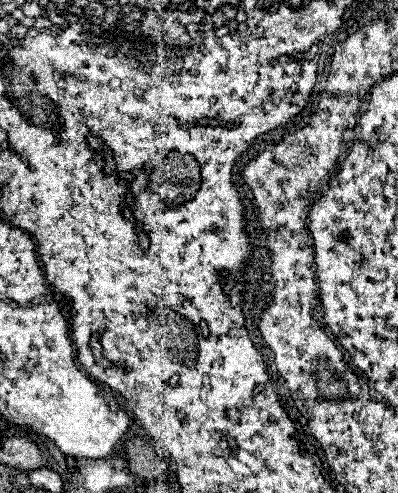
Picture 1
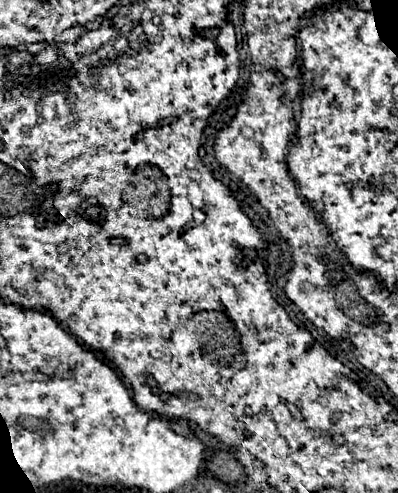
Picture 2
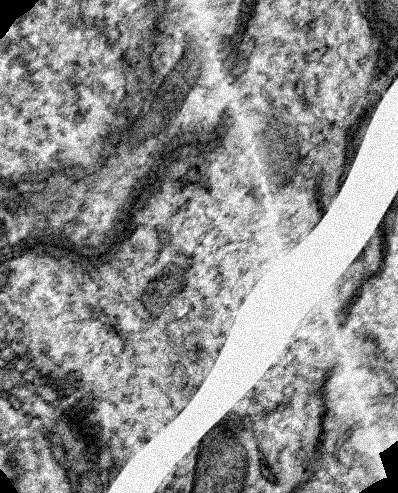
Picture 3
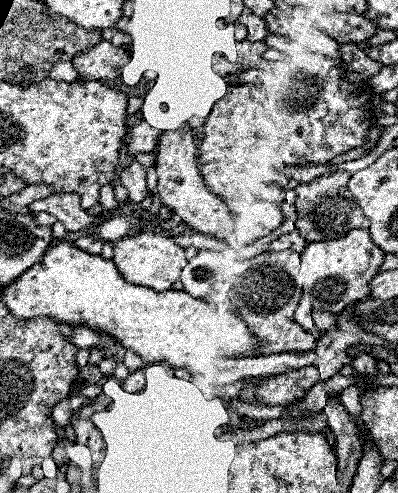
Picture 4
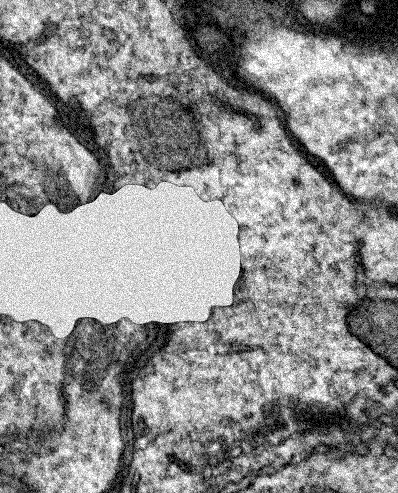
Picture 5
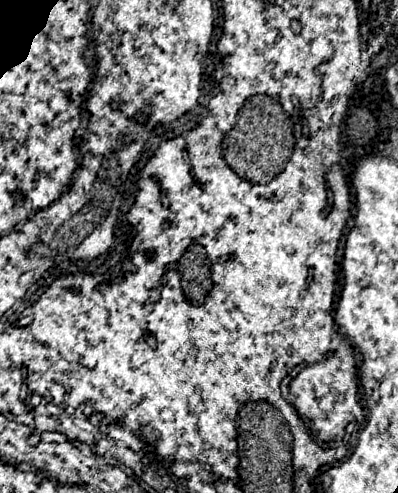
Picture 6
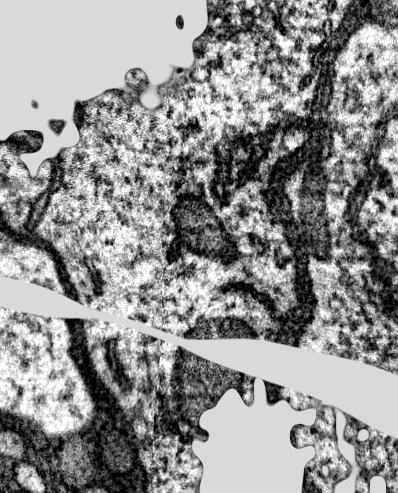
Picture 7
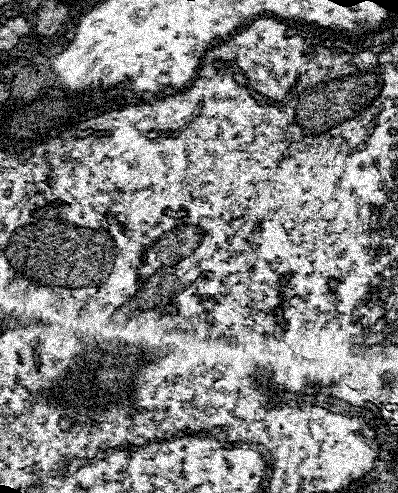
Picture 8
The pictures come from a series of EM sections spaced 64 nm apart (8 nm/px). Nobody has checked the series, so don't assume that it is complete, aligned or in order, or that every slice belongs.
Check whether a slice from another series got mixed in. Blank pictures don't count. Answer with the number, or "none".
4

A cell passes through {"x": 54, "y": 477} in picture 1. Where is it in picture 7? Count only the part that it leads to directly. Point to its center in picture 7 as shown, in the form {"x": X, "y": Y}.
{"x": 28, "y": 477}

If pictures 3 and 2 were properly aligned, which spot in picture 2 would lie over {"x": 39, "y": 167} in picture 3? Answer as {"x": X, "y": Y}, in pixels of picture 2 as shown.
{"x": 310, "y": 127}

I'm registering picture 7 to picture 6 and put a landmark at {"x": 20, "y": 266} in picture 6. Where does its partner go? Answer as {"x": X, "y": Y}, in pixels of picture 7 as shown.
{"x": 344, "y": 120}

